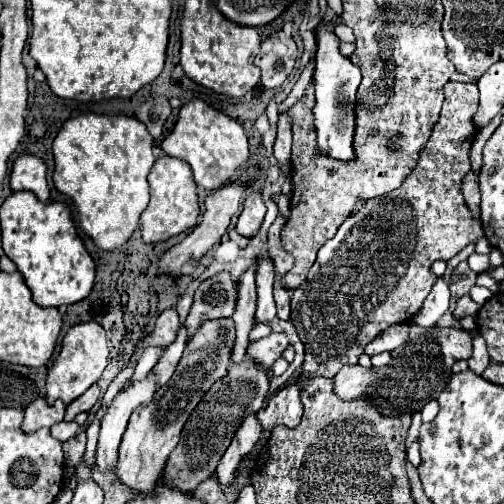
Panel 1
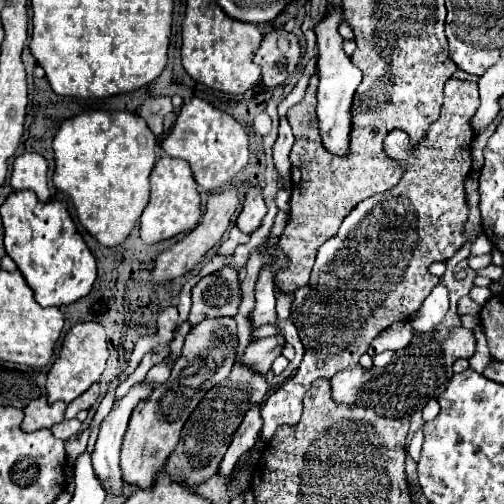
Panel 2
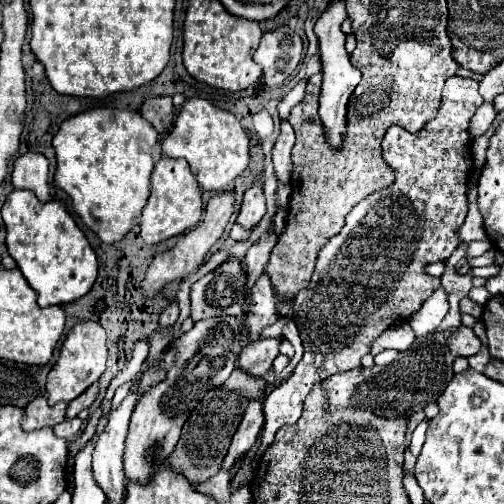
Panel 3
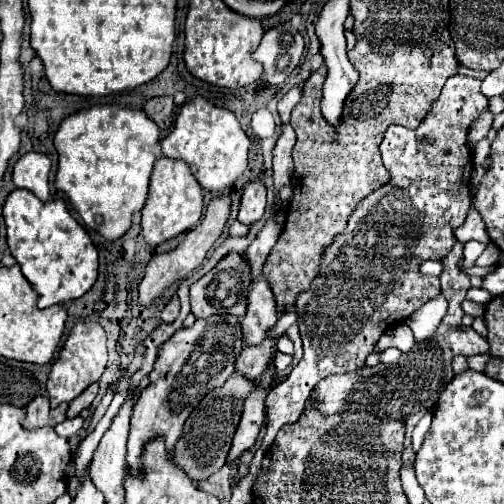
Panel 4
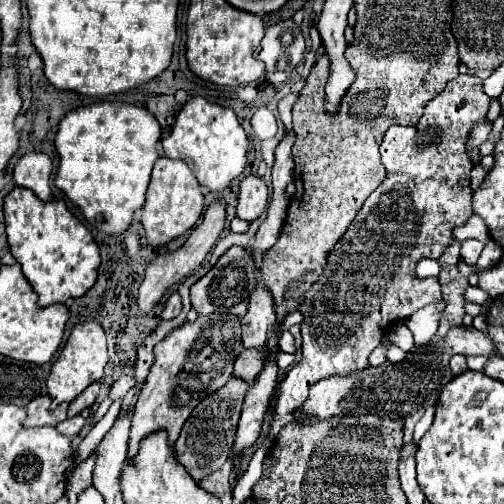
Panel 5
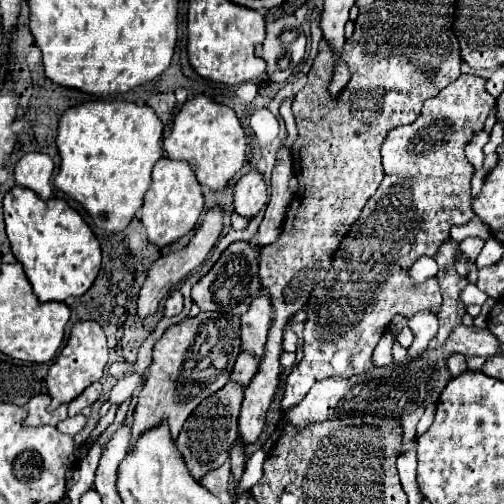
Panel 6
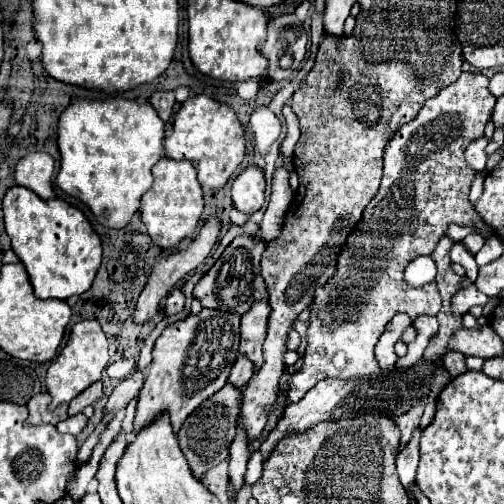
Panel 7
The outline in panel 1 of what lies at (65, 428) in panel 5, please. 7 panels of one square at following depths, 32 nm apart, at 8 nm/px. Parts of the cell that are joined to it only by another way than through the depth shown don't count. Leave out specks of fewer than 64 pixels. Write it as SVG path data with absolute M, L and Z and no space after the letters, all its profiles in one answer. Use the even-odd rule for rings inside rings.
M58 422L58 424L54 424L54 426L50 428L50 434L52 434L56 440L66 442L68 438L76 436L78 428L80 428L80 426L78 426L76 422Z

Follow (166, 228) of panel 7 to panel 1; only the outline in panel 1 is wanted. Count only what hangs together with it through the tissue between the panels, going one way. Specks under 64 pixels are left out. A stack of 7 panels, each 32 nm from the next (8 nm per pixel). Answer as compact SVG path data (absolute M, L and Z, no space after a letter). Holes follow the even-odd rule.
M160 156L160 158L156 158L156 162L148 174L148 182L150 182L150 204L142 212L142 220L140 220L140 230L142 230L144 242L148 242L148 244L162 242L162 240L168 240L198 224L200 206L198 206L196 184L192 180L192 170L188 168L188 164L184 164L178 158Z

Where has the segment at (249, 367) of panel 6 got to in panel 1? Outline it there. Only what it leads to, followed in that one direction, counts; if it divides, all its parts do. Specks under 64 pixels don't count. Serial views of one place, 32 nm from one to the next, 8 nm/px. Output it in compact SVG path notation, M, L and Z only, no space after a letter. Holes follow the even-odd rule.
M272 332L272 334L264 336L262 340L250 344L246 350L246 356L256 360L258 364L270 368L282 356L282 352L286 350L288 344L290 342L288 342L288 336L284 332Z

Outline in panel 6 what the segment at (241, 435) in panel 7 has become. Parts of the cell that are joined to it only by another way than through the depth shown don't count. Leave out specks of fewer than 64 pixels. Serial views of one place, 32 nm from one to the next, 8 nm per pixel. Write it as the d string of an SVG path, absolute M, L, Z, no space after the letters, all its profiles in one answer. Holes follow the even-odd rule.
M234 444L232 446L232 452L230 452L230 462L232 462L232 474L234 474L234 480L240 482L240 476L244 472L244 446L240 444Z

